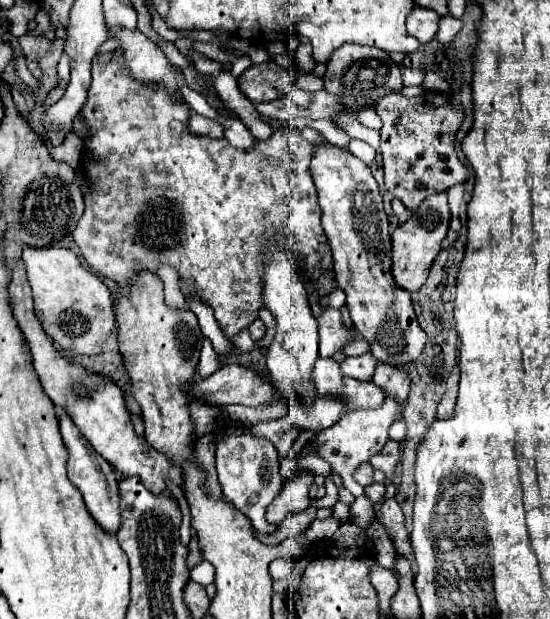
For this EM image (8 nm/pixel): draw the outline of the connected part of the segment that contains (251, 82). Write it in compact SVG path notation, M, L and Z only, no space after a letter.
M273 59L259 65L251 65L243 73L243 77L239 77L239 87L243 95L249 97L253 103L283 97L291 85L293 85L291 75Z

